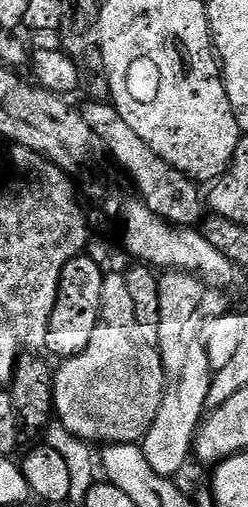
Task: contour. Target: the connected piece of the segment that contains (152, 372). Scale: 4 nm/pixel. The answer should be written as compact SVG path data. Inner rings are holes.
M107 272L102 278L102 306L96 331L92 331L88 347L80 355L65 358L53 374L56 421L72 435L87 443L102 441L103 446L132 445L141 442L156 423L162 401L166 398L166 369L157 344L151 338L149 341L146 333L136 319L136 307L132 307L125 272Z

